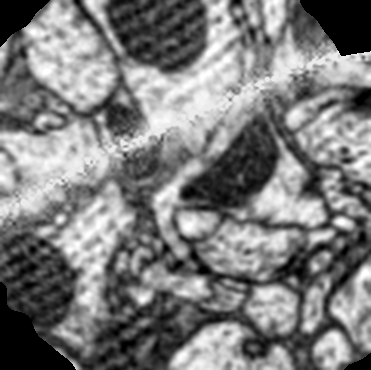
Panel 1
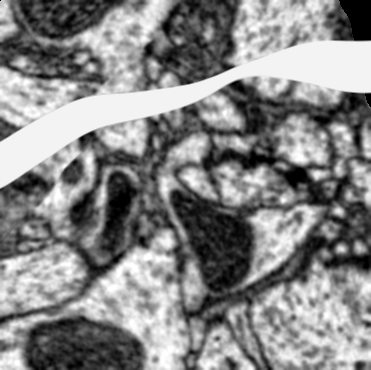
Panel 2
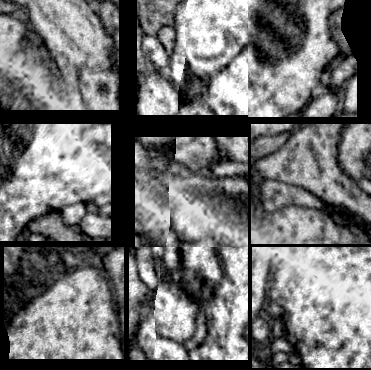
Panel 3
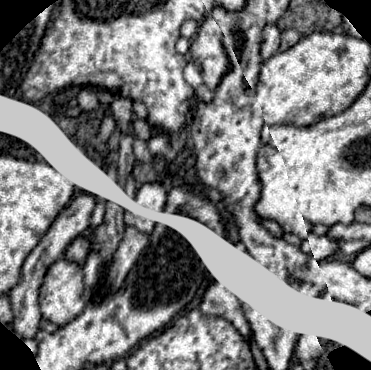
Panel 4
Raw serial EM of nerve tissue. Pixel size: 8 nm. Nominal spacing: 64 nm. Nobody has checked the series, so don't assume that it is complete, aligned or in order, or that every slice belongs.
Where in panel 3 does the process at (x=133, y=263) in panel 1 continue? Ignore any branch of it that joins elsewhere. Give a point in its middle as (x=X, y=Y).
(x=91, y=226)

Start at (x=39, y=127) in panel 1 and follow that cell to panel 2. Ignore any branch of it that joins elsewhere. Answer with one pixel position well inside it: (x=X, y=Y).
(x=32, y=230)

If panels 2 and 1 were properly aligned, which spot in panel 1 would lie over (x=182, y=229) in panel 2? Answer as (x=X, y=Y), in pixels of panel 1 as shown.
(x=209, y=163)

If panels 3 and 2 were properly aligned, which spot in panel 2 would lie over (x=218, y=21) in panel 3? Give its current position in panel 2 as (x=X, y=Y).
(x=48, y=277)

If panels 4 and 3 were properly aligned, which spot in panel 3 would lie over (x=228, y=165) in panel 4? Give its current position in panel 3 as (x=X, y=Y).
(x=194, y=147)

